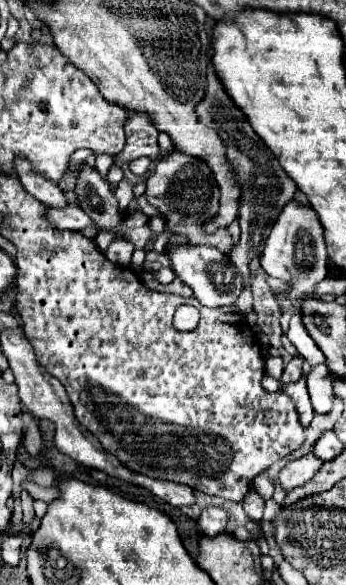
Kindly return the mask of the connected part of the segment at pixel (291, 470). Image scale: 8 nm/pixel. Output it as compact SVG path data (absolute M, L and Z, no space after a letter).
M312 453L302 455L302 457L292 459L292 461L286 463L286 467L278 475L278 481L280 481L282 489L286 493L290 493L292 489L296 489L296 487L304 485L306 481L310 481L318 473L320 465L322 465L322 461L318 457L314 457Z

